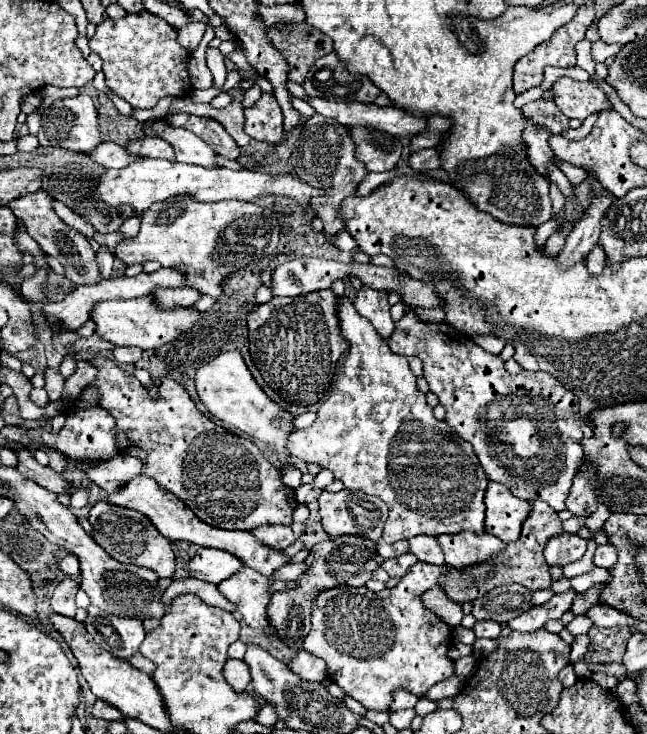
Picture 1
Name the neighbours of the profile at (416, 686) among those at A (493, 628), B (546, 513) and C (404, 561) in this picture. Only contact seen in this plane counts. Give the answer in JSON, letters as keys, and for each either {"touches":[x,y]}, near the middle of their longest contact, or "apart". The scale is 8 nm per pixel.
{"A":"apart","B":{"touches":[442,575]},"C":{"touches":[408,570]}}

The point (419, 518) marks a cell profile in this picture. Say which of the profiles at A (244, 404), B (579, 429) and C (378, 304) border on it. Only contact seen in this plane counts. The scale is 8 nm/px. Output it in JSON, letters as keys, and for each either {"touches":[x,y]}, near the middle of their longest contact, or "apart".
{"A":{"touches":[286,446]},"B":{"touches":[470,445]},"C":{"touches":[370,322]}}

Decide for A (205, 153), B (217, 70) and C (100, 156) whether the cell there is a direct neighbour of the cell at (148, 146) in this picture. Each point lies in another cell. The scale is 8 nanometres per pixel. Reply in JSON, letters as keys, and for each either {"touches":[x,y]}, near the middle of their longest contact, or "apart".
{"A":{"touches":[170,145]},"B":"apart","C":{"touches":[131,153]}}

